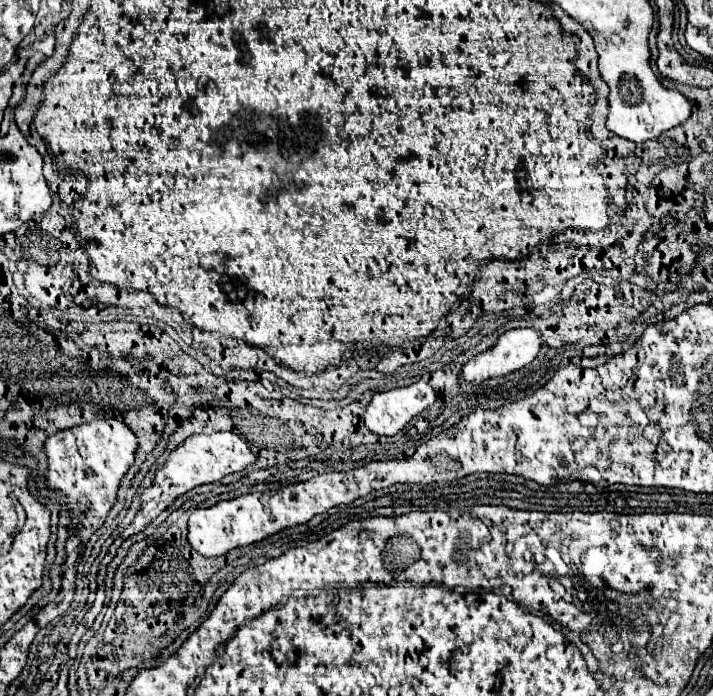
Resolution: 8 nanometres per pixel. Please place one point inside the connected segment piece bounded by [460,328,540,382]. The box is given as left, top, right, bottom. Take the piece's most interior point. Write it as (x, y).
(516, 348)

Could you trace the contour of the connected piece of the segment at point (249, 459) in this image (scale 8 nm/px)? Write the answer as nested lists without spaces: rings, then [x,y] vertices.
[[[214,432],[214,434],[198,434],[198,436],[190,436],[184,444],[180,444],[168,458],[168,462],[162,466],[162,470],[156,472],[156,478],[154,478],[154,484],[142,494],[142,510],[136,514],[134,522],[126,528],[126,532],[114,541],[114,544],[109,547],[107,555],[101,560],[98,574],[96,576],[97,590],[95,593],[95,601],[92,607],[89,609],[85,616],[85,620],[93,619],[93,623],[96,617],[104,607],[105,601],[105,577],[108,564],[116,556],[116,550],[118,546],[134,536],[134,534],[140,534],[144,532],[152,522],[154,518],[166,510],[176,498],[180,498],[182,494],[186,494],[188,490],[196,488],[196,486],[202,486],[202,484],[212,484],[212,482],[218,482],[220,478],[232,474],[232,472],[240,472],[244,470],[246,466],[254,464],[256,462],[256,454],[248,448],[248,444],[234,432]]]

